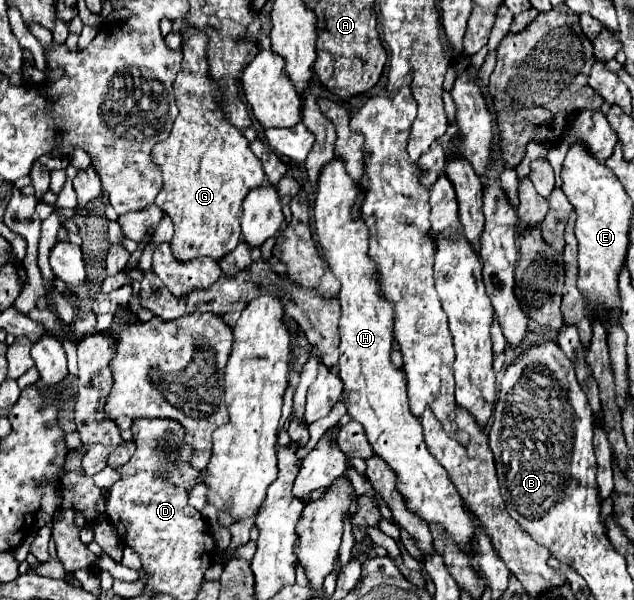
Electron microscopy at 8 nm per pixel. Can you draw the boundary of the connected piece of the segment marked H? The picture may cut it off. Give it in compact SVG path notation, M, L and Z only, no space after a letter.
M333 159L323 167L317 181L313 219L317 243L323 251L323 257L341 283L337 293L341 305L341 401L345 403L349 417L363 425L367 441L371 443L375 455L381 457L395 473L395 487L401 493L407 509L425 523L439 523L443 531L451 535L451 539L457 543L459 551L463 551L465 555L473 555L473 521L469 519L457 489L449 481L447 471L427 451L421 423L411 415L407 405L405 375L391 363L393 307L379 295L379 285L375 281L375 265L367 255L369 229L361 217L351 217L351 207L359 195L363 197L363 189L357 187L355 181L345 173L345 165L341 159Z

